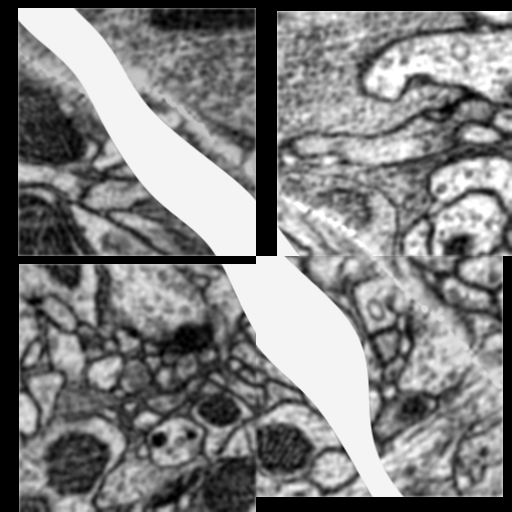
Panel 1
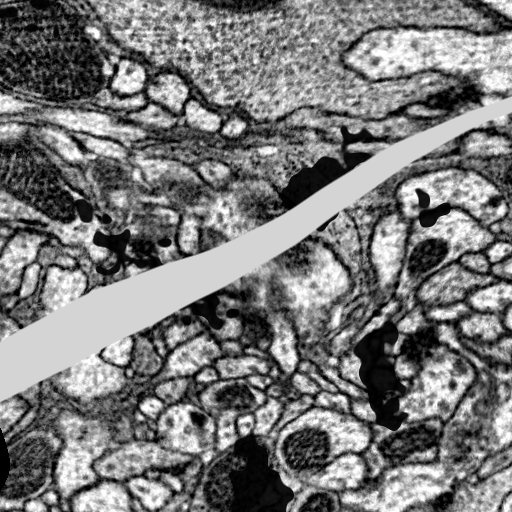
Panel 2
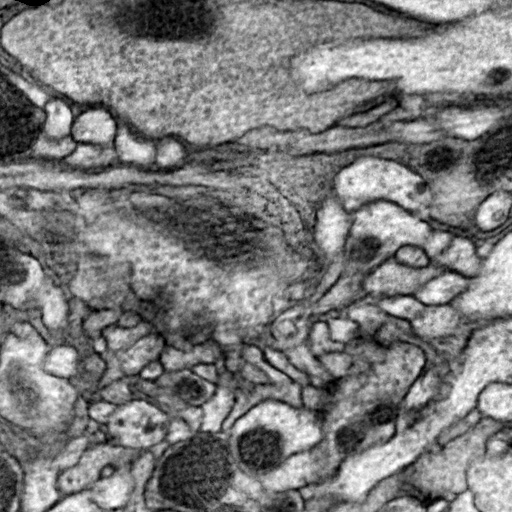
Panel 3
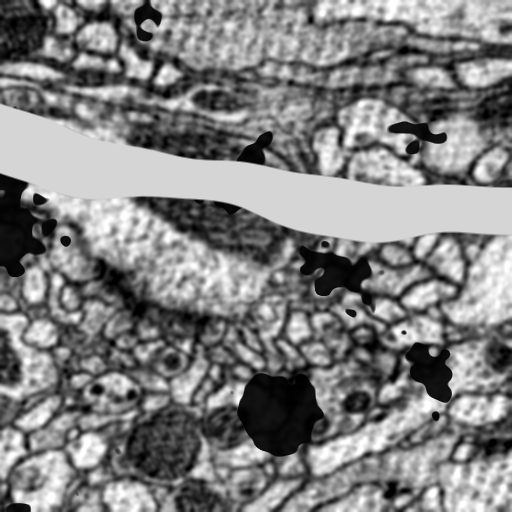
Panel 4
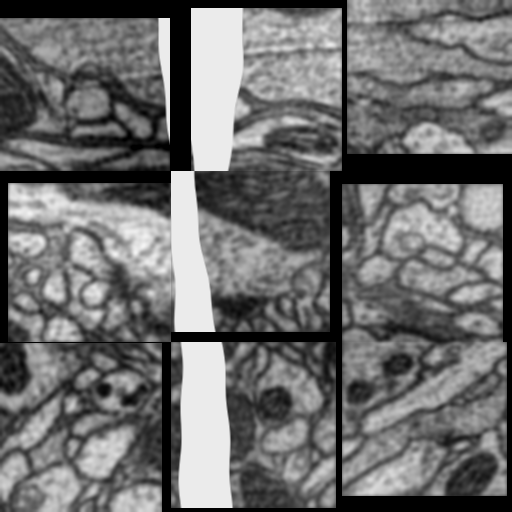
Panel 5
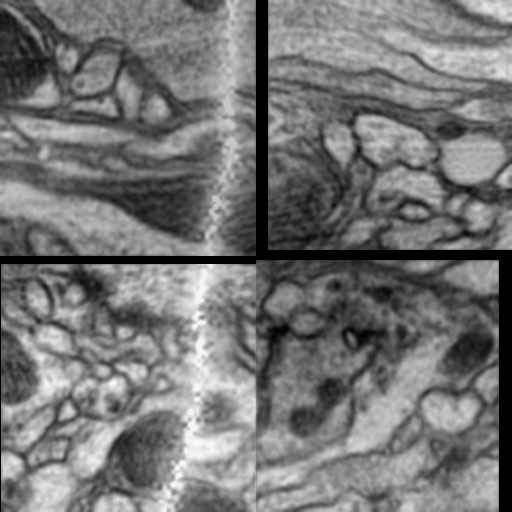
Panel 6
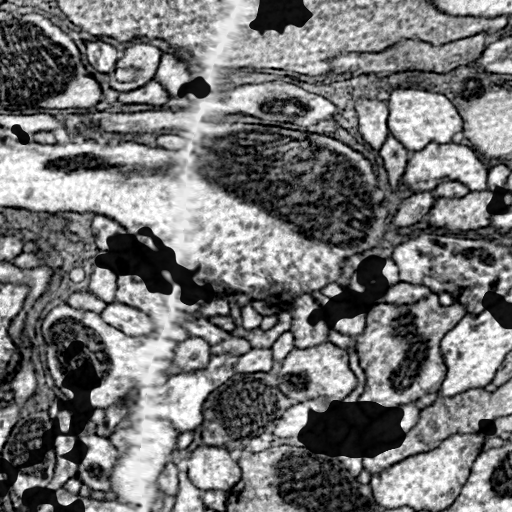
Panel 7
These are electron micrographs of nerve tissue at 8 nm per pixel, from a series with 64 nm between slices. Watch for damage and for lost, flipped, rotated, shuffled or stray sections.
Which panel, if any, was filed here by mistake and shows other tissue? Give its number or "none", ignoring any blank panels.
none

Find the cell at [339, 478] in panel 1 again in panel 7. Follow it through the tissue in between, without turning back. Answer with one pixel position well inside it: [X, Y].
[300, 419]

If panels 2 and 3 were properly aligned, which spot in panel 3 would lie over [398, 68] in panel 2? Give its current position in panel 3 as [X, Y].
[323, 81]

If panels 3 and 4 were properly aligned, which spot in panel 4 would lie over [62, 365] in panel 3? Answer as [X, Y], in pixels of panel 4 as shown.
[37, 335]

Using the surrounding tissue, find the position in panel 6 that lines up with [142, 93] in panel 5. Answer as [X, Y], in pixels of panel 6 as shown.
[145, 70]

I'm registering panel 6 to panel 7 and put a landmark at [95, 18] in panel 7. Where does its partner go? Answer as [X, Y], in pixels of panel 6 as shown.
[67, 16]

